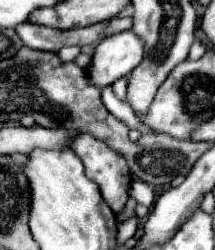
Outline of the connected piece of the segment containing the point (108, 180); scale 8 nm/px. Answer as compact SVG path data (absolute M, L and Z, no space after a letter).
M79 134L73 142L73 152L81 158L87 178L99 186L101 196L111 210L117 214L123 212L129 200L127 186L131 182L127 160L91 134Z

